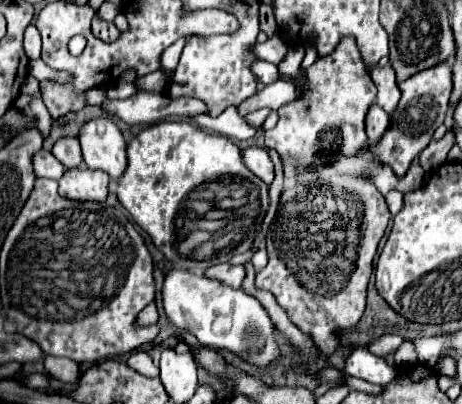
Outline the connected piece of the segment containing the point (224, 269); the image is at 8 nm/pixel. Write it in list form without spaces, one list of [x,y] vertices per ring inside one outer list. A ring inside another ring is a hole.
[[[221,263],[221,265],[213,265],[209,269],[205,269],[205,277],[209,279],[217,279],[221,281],[223,285],[229,285],[231,289],[237,289],[241,287],[243,283],[243,277],[245,277],[245,269],[243,265],[229,265],[229,263]]]

